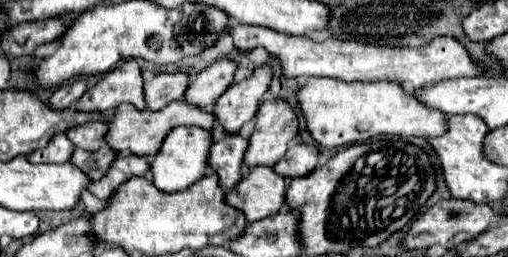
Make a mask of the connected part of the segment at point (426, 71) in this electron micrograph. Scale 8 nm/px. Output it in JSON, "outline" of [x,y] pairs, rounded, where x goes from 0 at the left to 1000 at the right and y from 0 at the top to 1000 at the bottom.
{"outline":[[[457,93],[449,132],[457,132],[465,187],[496,195],[504,179],[520,179],[531,210],[543,210],[555,241],[555,272],[567,304],[594,304],[594,296],[646,296],[681,319],[697,311],[776,311],[776,319],[803,319],[815,342],[913,304],[913,296],[949,296],[957,280],[953,257],[933,241],[925,202],[913,171],[890,140],[858,140],[846,171],[827,187],[776,187],[776,179],[744,179],[744,171],[709,171],[697,156],[665,163],[657,148],[638,163],[618,163],[614,148],[591,148],[555,132],[516,101],[476,101]]]}

